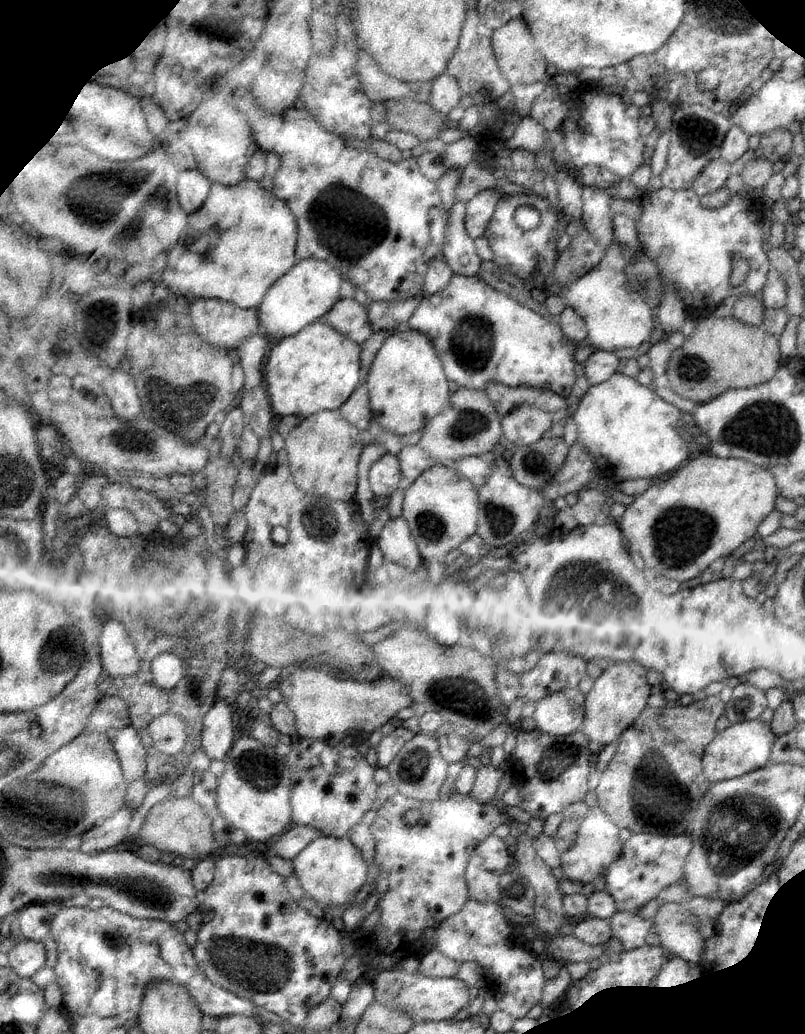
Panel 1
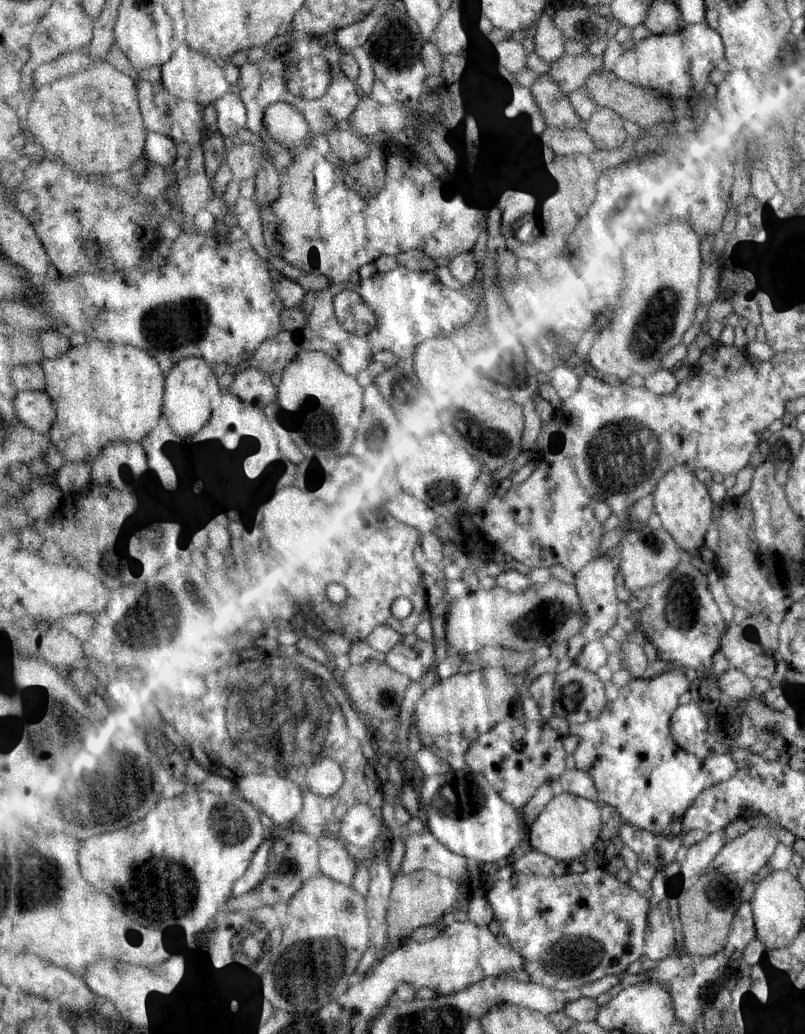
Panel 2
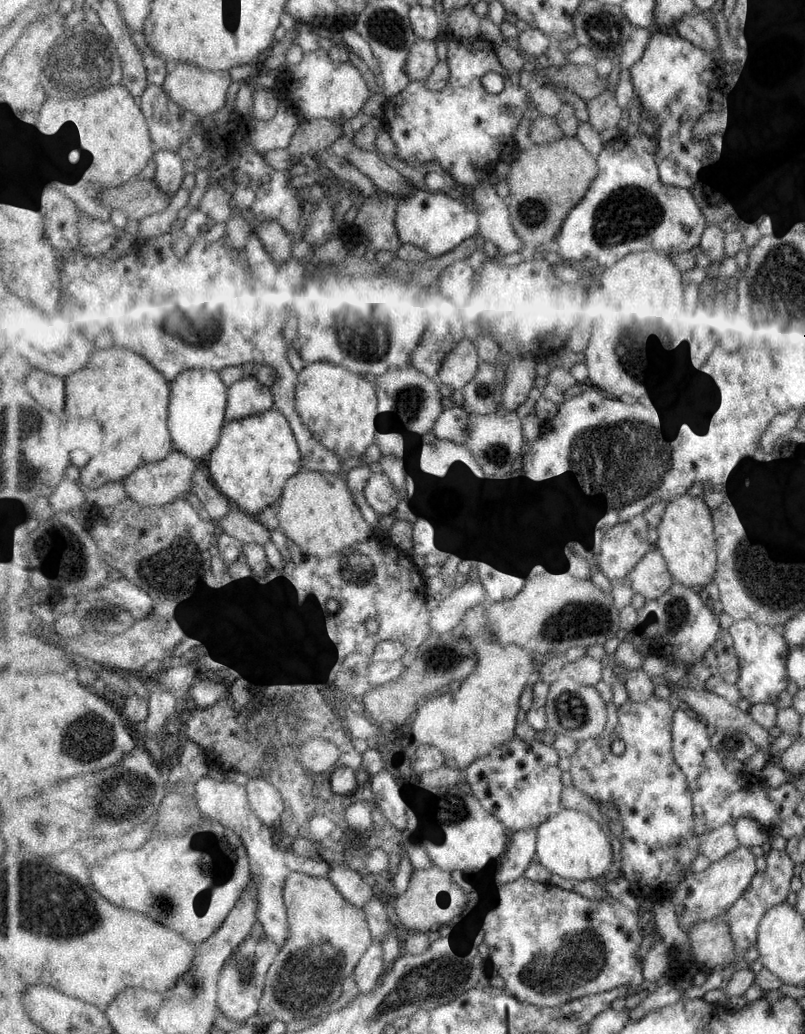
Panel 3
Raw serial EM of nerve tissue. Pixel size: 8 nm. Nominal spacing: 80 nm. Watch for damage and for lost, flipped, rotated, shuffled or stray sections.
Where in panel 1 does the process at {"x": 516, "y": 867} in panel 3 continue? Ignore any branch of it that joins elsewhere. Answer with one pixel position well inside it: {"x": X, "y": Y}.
{"x": 288, "y": 847}

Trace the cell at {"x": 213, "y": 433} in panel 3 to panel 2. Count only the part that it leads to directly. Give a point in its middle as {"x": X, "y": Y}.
{"x": 192, "y": 390}

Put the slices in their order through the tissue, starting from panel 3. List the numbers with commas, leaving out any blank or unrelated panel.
3, 1, 2

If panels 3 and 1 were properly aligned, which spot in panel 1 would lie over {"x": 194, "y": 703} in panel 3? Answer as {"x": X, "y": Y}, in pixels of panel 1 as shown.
{"x": 108, "y": 524}

